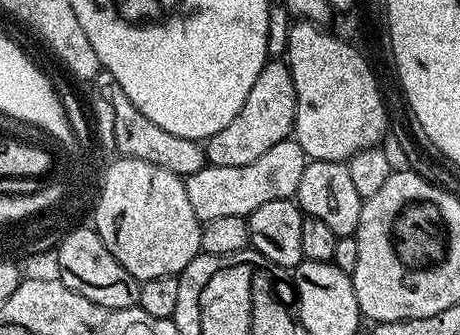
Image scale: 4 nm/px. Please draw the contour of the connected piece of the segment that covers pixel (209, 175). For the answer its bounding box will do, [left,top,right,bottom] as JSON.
[185,138,308,222]

